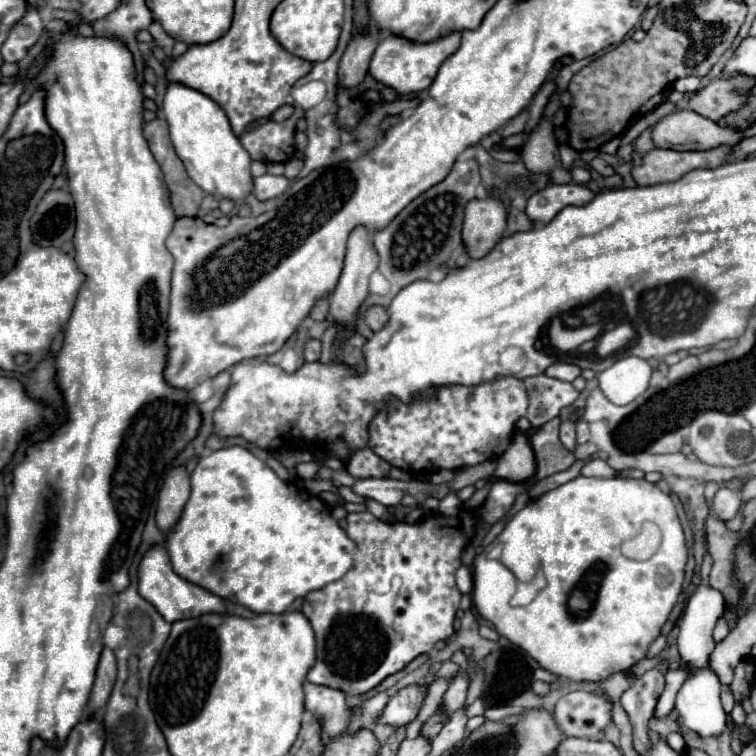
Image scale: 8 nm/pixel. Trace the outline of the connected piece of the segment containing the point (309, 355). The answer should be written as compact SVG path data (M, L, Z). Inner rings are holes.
M307 339L303 345L303 355L305 355L305 361L317 361L321 355L321 341Z

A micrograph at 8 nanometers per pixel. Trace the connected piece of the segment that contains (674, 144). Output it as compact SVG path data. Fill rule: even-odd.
M683 109L659 119L659 123L653 127L651 137L655 147L661 149L705 151L723 143L737 145L743 139L743 133L737 133L737 129L719 127L715 121Z

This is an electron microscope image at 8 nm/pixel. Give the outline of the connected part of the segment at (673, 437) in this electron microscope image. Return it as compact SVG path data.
M673 431L657 439L651 445L651 453L679 453L681 447L683 447L683 437L677 431Z

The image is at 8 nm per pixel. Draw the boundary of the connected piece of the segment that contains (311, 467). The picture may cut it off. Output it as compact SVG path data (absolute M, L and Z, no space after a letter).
M315 461L299 463L299 465L297 465L297 475L299 475L301 479L313 479L313 477L317 475L317 471L319 471L319 465L317 465Z

